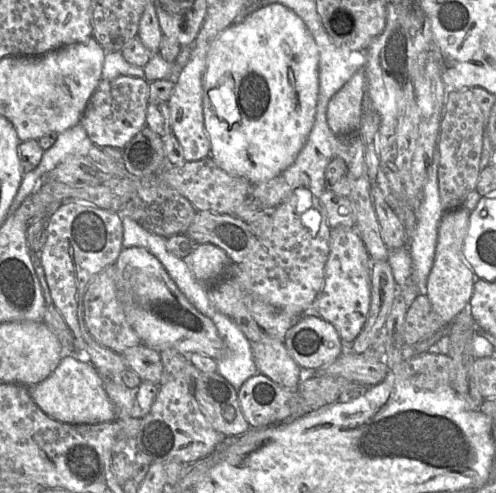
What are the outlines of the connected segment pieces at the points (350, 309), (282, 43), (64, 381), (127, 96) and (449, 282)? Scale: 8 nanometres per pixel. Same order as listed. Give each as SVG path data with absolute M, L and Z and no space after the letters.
M332 228L329 237L329 256L325 265L324 284L313 303L304 315L318 315L334 326L345 345L350 345L365 326L370 309L370 269L371 258L355 228Z
M279 3L259 6L245 19L233 23L218 35L207 55L202 106L204 125L210 140L210 157L221 169L230 175L240 176L251 184L259 184L274 179L293 164L314 124L319 91L318 63L318 47L305 23L295 12Z
M64 354L56 369L41 382L27 386L32 400L51 418L69 424L115 421L118 411L107 396L103 379L91 363L75 354Z
M130 76L100 80L80 120L80 124L95 146L99 148L112 146L123 150L146 126L149 83L145 78Z
M460 205L443 215L439 228L435 259L424 293L442 320L449 325L469 304L473 293L475 274L463 254L463 242L469 226L470 211Z

